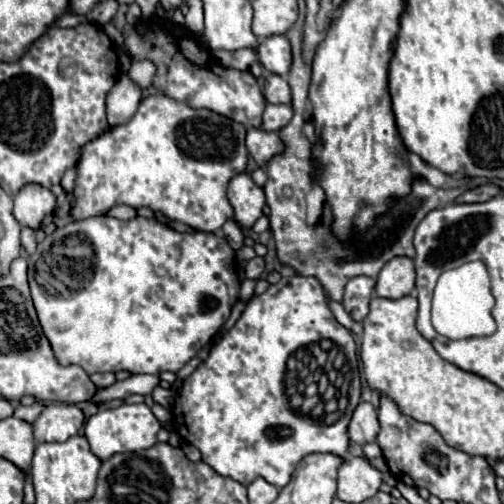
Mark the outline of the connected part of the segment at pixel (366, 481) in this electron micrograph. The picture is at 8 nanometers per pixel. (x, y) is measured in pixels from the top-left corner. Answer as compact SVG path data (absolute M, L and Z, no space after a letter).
M363 457L345 461L339 469L337 497L347 503L363 503L371 499L381 487L381 471L369 465Z

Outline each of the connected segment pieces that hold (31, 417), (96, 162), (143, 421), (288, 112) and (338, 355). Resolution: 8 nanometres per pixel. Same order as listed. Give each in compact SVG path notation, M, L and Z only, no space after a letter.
M33 403L31 407L23 407L23 405L19 405L17 409L15 409L15 415L19 417L19 419L23 419L23 421L29 421L29 423L33 423L39 415L41 415L41 411L45 409L45 405L43 403Z
M155 93L141 101L133 119L107 129L83 147L71 215L87 219L103 215L115 205L149 207L197 231L219 233L223 223L233 219L227 183L245 167L247 149L241 123Z
M145 403L139 405L121 405L117 409L99 409L95 415L91 415L85 423L85 437L91 445L91 451L101 459L109 459L115 453L127 453L127 451L141 451L149 449L157 443L157 433L161 425L151 413L151 409Z
M267 105L263 113L263 129L265 131L279 131L283 129L293 117L293 107L291 105Z
M293 275L293 277L283 277L277 285L269 285L269 289L263 295L255 295L235 327L227 331L227 335L209 351L207 361L203 361L185 381L175 397L175 403L171 407L173 415L173 427L175 431L191 445L195 445L201 451L201 461L213 467L219 475L229 477L241 485L249 485L257 477L263 477L267 483L275 485L277 489L285 487L291 479L293 469L297 463L307 455L307 453L335 453L335 455L347 455L349 447L349 435L347 435L347 423L349 417L353 415L353 409L359 405L361 399L361 381L359 381L359 367L357 367L357 347L351 337L351 333L337 323L331 307L331 297L327 295L325 287L319 283L317 277L303 277L303 275Z

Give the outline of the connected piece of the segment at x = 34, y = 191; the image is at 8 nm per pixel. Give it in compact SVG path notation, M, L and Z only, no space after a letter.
M29 183L15 195L13 215L23 227L39 229L43 217L53 213L55 203L55 195L49 189L37 183Z

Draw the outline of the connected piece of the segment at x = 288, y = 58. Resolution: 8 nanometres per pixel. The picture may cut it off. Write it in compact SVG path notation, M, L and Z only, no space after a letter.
M275 35L261 41L257 47L257 53L259 53L259 63L267 71L277 73L281 77L289 73L293 63L293 53L291 53L291 43L285 35Z

